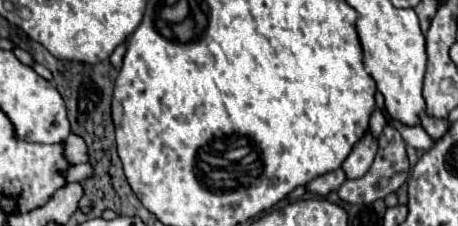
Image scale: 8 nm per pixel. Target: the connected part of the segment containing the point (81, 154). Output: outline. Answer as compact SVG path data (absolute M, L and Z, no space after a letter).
M77 134L67 136L67 140L65 140L65 158L73 164L83 164L83 162L89 160L87 144L81 136L77 136Z

